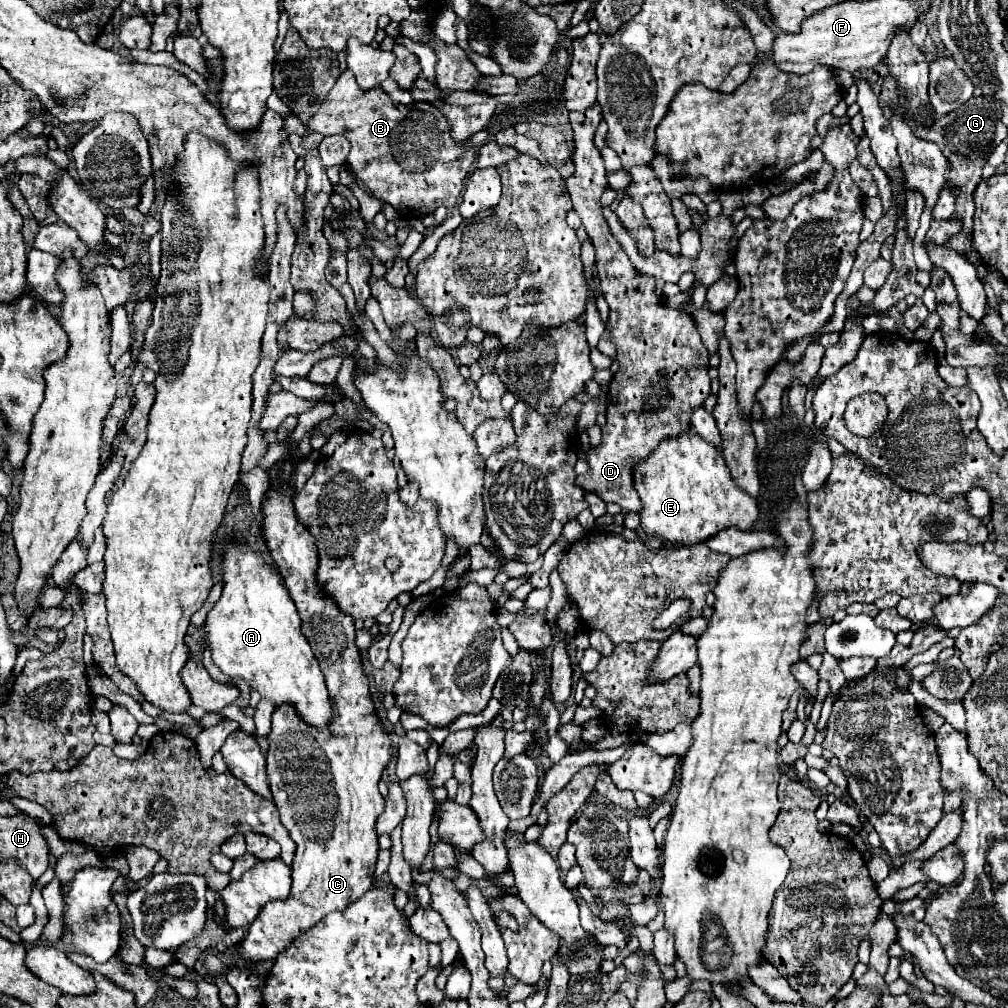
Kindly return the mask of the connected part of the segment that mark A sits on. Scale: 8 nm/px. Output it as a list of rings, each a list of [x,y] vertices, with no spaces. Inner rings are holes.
[[[230,542],[226,546],[226,562],[224,562],[224,588],[220,600],[214,604],[214,608],[208,612],[204,630],[206,640],[212,650],[214,664],[230,678],[242,678],[250,684],[252,690],[260,692],[260,696],[274,706],[292,704],[294,710],[298,710],[298,716],[318,730],[328,730],[330,718],[332,718],[332,702],[328,700],[326,682],[322,678],[322,670],[318,666],[318,660],[314,658],[314,652],[306,640],[306,636],[300,630],[300,616],[296,612],[296,606],[288,594],[288,588],[284,586],[282,578],[272,572],[272,568],[256,556],[250,548],[240,548],[236,542]]]

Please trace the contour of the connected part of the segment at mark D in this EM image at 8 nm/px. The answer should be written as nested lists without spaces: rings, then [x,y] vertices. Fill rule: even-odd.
[[[598,102],[586,110],[568,114],[574,130],[574,174],[566,180],[574,210],[586,228],[596,248],[596,264],[600,276],[600,290],[610,306],[610,320],[606,332],[618,350],[620,368],[614,374],[606,394],[606,426],[602,428],[602,444],[590,448],[586,454],[590,462],[590,476],[576,478],[584,490],[596,492],[604,502],[616,502],[624,512],[642,510],[642,500],[634,490],[632,466],[648,458],[650,452],[666,438],[690,430],[690,418],[696,408],[704,404],[710,394],[708,350],[696,330],[694,318],[682,308],[670,308],[662,296],[656,294],[654,278],[638,272],[626,252],[610,234],[602,216],[600,196],[608,186],[604,160],[594,146],[594,132],[602,122]]]

